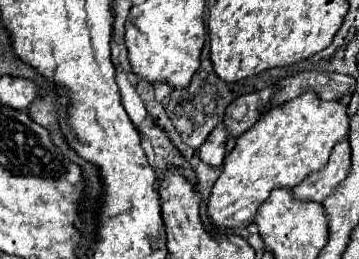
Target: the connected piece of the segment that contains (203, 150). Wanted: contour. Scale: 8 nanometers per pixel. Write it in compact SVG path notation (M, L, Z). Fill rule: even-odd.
M221 124L217 126L209 138L205 140L205 144L199 148L199 156L201 160L205 160L207 164L211 166L221 166L223 160L225 160L225 154L227 154L227 140L229 140L229 132L227 128Z

